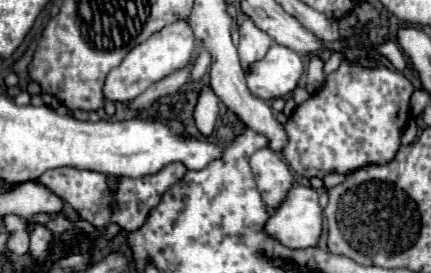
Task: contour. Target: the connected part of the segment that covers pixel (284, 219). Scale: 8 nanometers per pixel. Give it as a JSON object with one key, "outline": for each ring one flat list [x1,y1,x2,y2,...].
{"outline":[[295,186,287,200,267,220,265,232,287,248,317,246,323,232,323,208,311,186]]}

